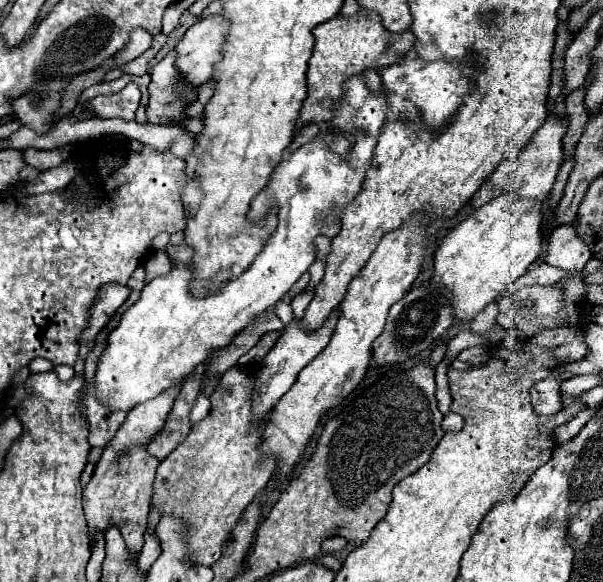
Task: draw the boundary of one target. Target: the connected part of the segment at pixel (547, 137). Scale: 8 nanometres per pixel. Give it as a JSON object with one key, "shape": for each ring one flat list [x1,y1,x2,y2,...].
{"shape":[[549,113,547,121,539,127,539,131,535,131,535,135,531,137,529,145,515,157,515,159,503,159,493,175,479,187,479,191,473,195,473,207,481,207,481,203,491,201,495,195,499,195,501,191,517,191,521,197,525,199,545,199,551,191,551,187,555,185,559,167,563,163,563,135,567,133,567,119,557,117,555,113]]}

